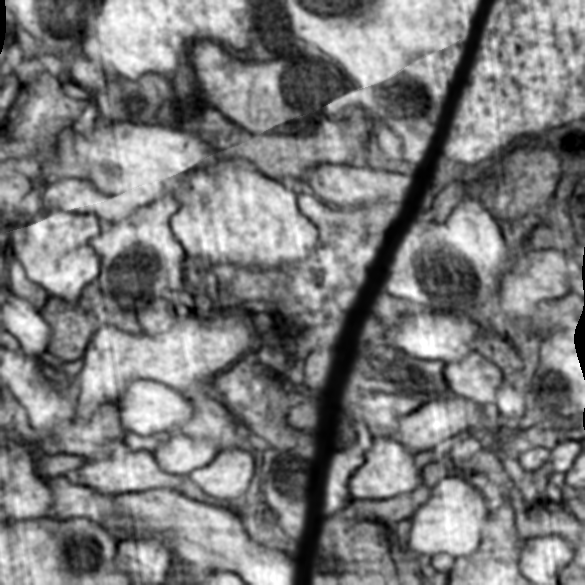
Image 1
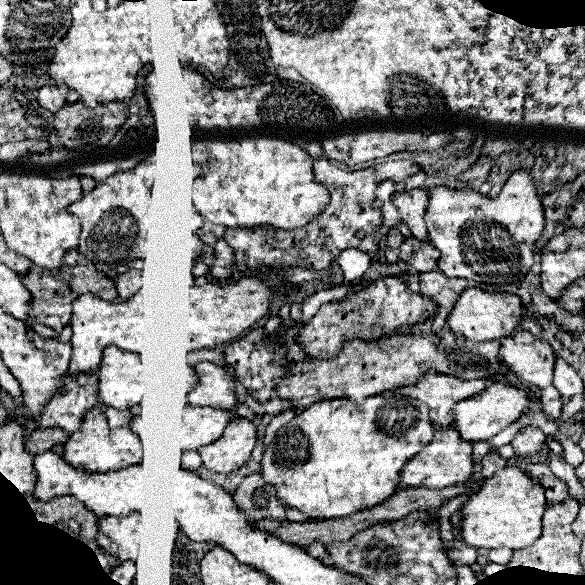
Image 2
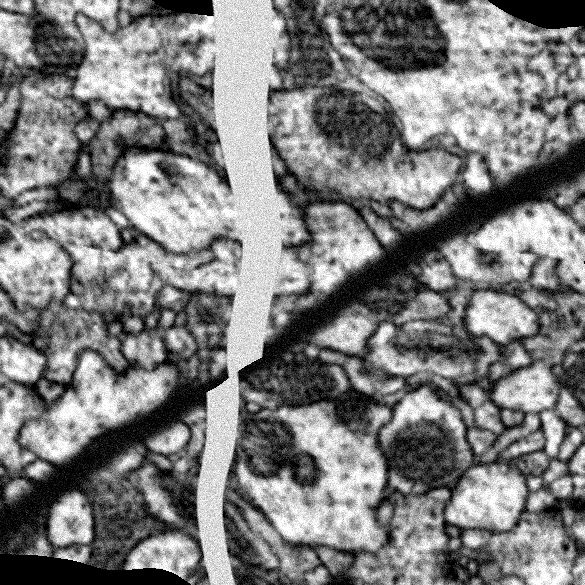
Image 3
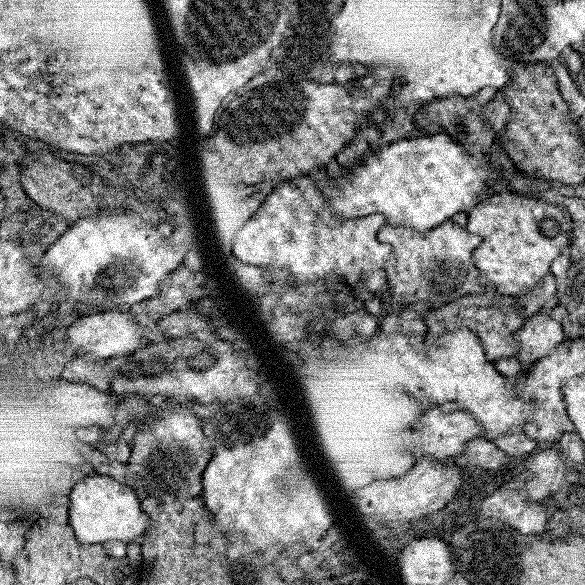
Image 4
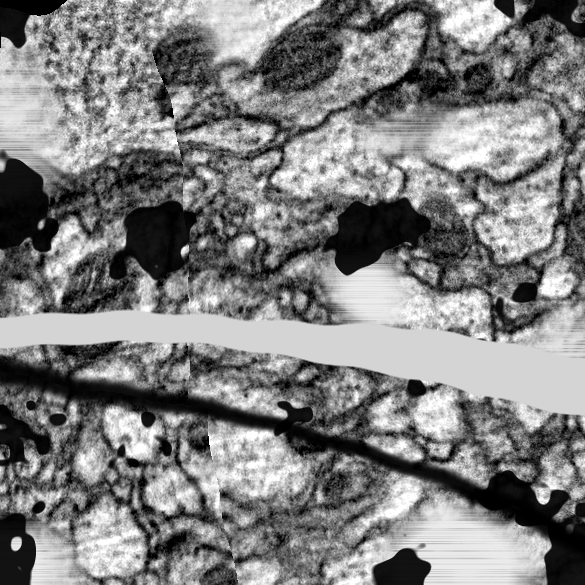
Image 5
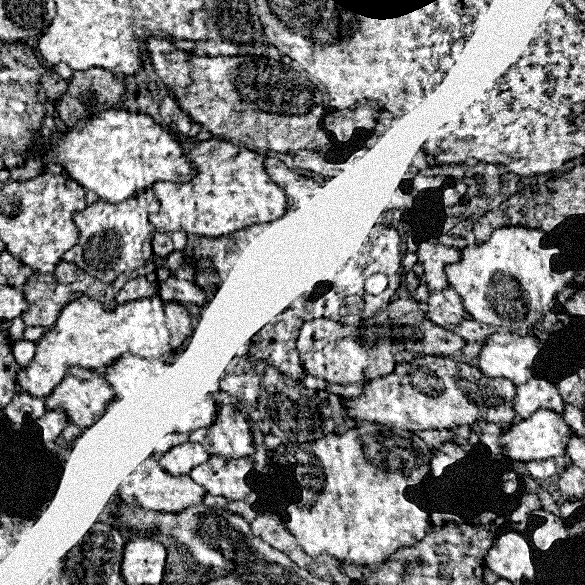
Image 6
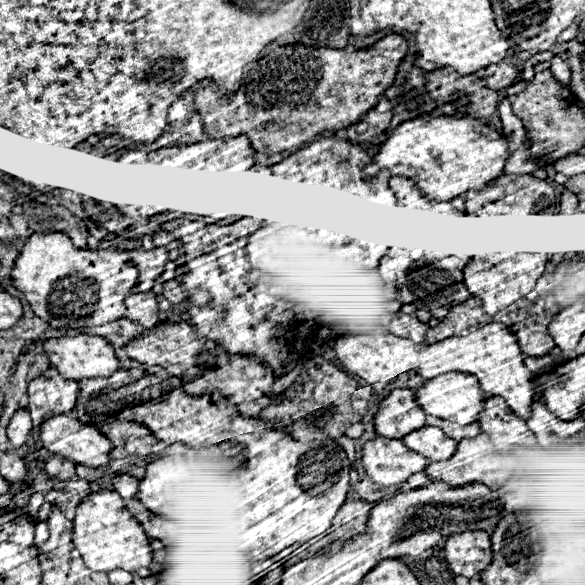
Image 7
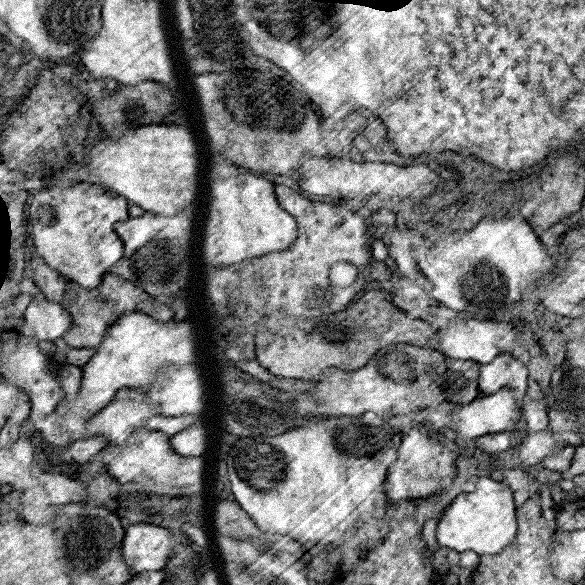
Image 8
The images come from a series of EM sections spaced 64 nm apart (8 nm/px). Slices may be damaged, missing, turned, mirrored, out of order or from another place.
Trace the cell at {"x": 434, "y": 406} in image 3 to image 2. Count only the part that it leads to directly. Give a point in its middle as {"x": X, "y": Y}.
{"x": 446, "y": 461}

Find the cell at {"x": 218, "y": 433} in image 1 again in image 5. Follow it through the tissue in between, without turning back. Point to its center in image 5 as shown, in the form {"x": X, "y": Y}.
{"x": 390, "y": 413}

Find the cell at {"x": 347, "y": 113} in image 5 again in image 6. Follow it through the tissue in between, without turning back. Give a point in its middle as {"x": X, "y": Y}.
{"x": 228, "y": 191}

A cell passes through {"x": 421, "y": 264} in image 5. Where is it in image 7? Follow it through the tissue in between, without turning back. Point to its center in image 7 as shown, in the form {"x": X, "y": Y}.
{"x": 409, "y": 328}

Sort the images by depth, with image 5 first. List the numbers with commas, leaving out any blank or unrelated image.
5, 2, 1, 7, 8, 6, 4, 3

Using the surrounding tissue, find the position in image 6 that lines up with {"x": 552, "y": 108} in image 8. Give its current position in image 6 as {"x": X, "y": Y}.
{"x": 575, "y": 119}

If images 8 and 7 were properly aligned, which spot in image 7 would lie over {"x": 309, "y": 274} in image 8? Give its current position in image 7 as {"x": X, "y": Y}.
{"x": 231, "y": 297}

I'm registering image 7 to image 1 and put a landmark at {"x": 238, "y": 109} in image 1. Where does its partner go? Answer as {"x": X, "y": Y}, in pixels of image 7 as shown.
{"x": 363, "y": 97}

